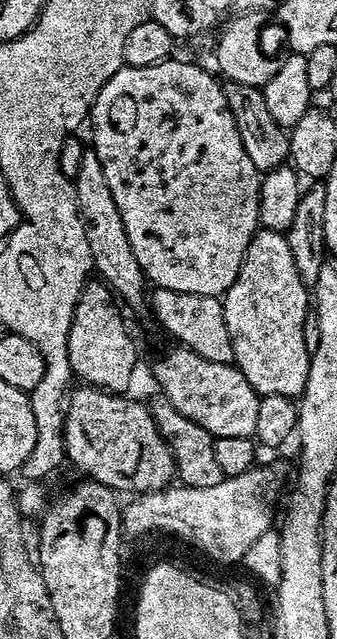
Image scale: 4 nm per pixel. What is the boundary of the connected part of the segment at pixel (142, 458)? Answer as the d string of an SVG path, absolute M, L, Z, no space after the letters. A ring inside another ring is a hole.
M81 384L79 388L73 388L66 398L64 451L67 460L72 460L84 472L81 474L121 494L132 492L132 495L143 495L169 488L176 477L176 461L172 458L170 447L162 439L147 404L143 400L135 401L134 398L128 397L129 395L109 393L107 389L98 389L86 384Z

